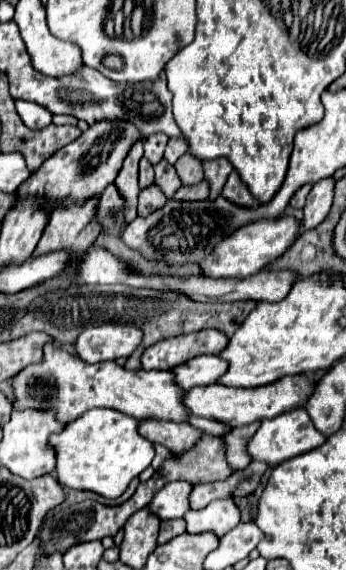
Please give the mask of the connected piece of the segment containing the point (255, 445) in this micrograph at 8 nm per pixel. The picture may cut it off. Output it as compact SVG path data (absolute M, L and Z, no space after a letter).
M294 409L288 413L282 413L274 419L264 419L258 427L258 431L248 439L246 443L246 453L250 455L252 461L262 461L268 467L274 467L286 459L292 459L294 455L302 455L310 449L316 449L318 445L322 445L326 441L326 437L314 427L314 423L310 421L308 413L304 409Z

